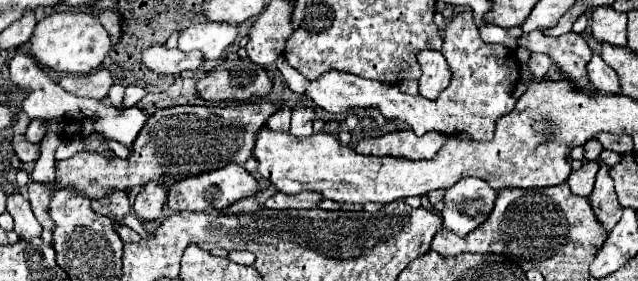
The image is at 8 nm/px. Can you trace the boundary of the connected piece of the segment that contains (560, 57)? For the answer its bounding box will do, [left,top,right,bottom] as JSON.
[518,31,594,93]

